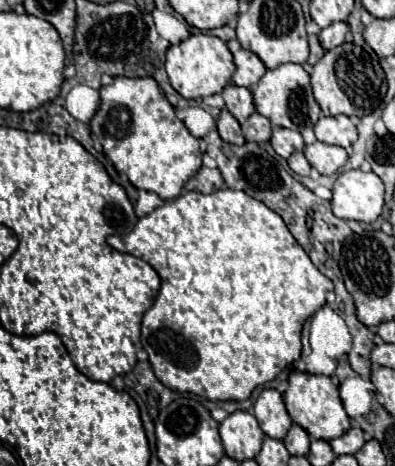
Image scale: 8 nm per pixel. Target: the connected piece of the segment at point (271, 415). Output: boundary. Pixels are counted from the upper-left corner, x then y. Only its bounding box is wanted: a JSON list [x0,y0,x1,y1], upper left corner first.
[254,388,292,440]

